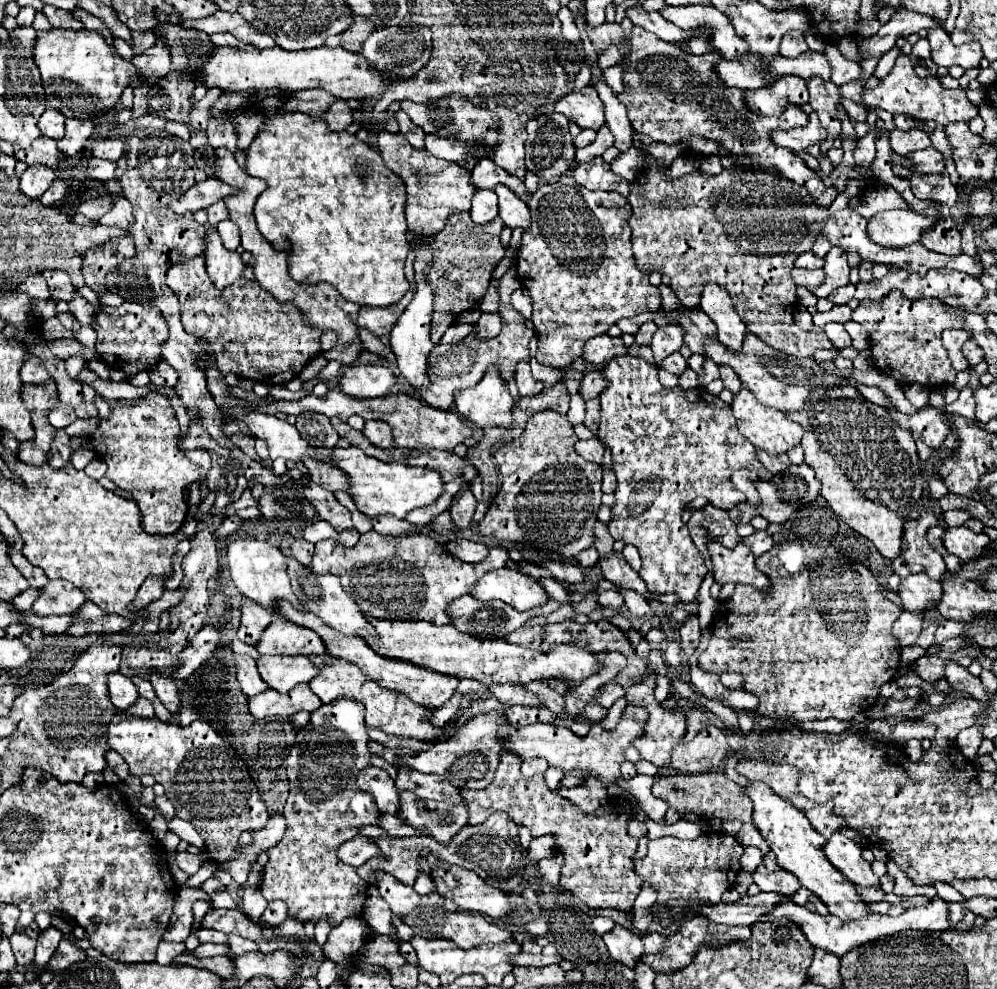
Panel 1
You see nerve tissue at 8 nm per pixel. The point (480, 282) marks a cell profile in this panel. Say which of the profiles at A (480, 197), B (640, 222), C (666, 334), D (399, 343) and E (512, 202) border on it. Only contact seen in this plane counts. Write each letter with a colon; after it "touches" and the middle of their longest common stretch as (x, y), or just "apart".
A: touches (477, 222)
B: apart
C: apart
D: touches (427, 274)
E: touches (501, 219)

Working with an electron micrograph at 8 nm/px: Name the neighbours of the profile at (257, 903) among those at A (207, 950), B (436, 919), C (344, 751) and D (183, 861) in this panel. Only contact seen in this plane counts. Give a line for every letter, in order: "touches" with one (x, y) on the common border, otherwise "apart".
A: apart
B: apart
C: touches (262, 894)
D: apart

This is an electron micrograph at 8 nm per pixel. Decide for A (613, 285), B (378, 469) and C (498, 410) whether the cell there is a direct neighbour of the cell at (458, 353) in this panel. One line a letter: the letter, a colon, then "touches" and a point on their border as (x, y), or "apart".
A: touches (517, 274)
B: apart
C: touches (478, 382)

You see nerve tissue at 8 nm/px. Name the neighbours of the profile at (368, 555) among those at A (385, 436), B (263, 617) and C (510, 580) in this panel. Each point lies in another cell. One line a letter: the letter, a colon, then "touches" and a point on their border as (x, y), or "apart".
A: apart
B: apart
C: touches (478, 580)

